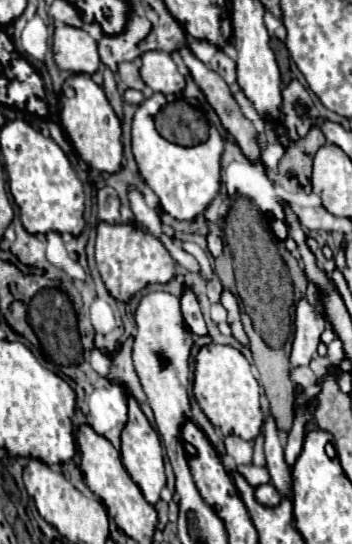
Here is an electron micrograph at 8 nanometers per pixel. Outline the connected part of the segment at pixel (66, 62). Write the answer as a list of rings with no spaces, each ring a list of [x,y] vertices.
[[[65,23],[55,25],[53,59],[59,69],[67,69],[71,73],[93,75],[101,65],[97,43],[89,37],[89,33]]]

